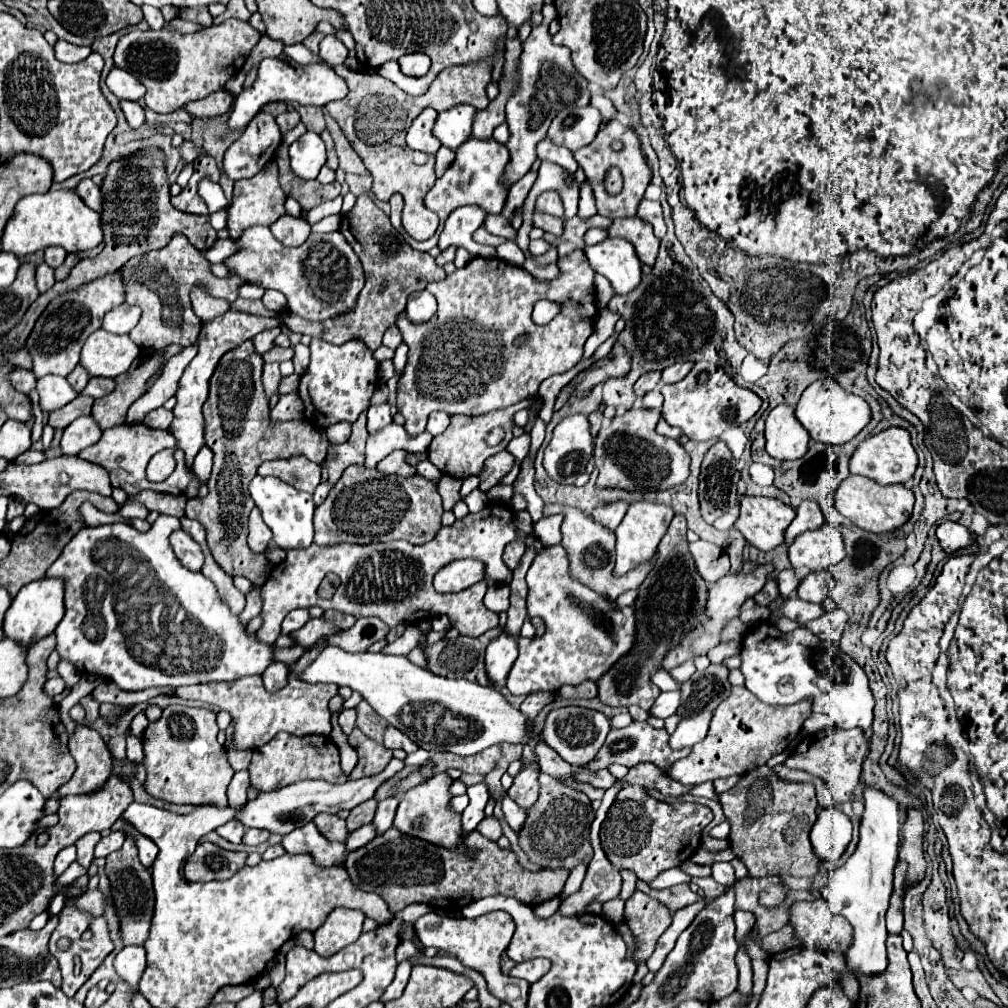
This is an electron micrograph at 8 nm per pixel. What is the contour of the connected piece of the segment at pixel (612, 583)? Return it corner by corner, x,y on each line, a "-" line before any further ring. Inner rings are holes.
546,503
543,509
543,517
546,517
546,514
557,514
558,512
564,515
563,525
561,525
561,533
563,533
563,543
561,545
567,551
567,557
569,557
569,573
573,575
573,579
577,579
579,583
585,583
587,587
591,587
599,595
607,595
611,601
615,601
621,593
625,593
629,589
637,589
643,583
645,575
649,573
649,569
655,563
655,557
649,563
643,563
641,567
629,571
625,577
613,577
613,567
615,567
615,533
609,531
609,529
605,529
605,527
601,527
601,525
597,525
593,519
581,515
579,511
573,511
573,507
563,506
557,503

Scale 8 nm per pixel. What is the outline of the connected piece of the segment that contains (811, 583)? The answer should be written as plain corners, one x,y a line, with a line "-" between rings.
815,571
809,573
797,587
797,597
811,603
823,603
829,591
833,589
835,579
829,571

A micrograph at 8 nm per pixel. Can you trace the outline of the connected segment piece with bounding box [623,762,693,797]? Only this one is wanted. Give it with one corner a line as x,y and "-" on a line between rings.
639,763
639,765
631,767
629,771
631,771
629,777
625,777
623,781
627,781
629,785
641,785
645,789
657,789
663,795
679,797
679,795
685,795
693,789
693,785
681,785
679,781
661,775
661,771
653,763

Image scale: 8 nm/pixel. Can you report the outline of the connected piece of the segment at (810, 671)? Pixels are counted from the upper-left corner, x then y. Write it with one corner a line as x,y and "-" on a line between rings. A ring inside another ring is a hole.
771,623
755,625
743,639
739,669
745,675
745,687
767,705
785,707
811,699
813,713
829,715
835,727
871,729
875,701
865,671
837,645
823,641
807,627
797,627
791,633
777,633
-
809,679
819,681
813,681
817,685
811,687

